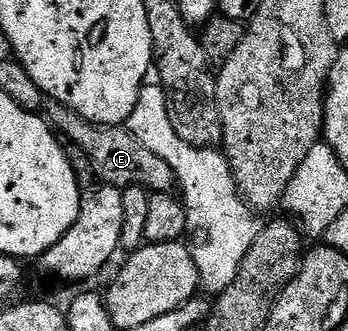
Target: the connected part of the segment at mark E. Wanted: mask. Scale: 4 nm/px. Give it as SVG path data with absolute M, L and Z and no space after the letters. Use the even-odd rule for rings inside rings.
M48 102L45 107L45 118L59 135L64 135L73 145L80 146L85 151L86 157L92 162L96 176L108 187L143 187L149 193L157 191L174 192L177 180L173 169L157 157L150 149L145 149L141 141L132 135L126 126L101 125L90 123L81 117L71 107L64 103ZM47 111L47 112L46 112ZM103 178L103 179L102 179Z

